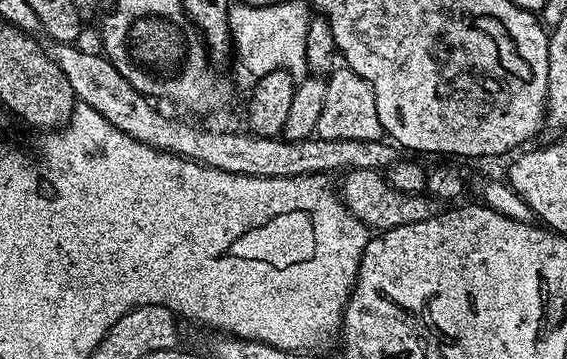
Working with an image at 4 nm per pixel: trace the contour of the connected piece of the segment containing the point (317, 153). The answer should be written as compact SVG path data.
M49 41L46 49L52 60L66 72L66 80L70 80L70 88L74 88L77 103L94 108L101 116L106 116L114 128L122 128L126 136L134 136L134 140L142 140L142 144L150 144L155 150L165 150L168 154L177 154L180 158L186 158L189 162L201 162L204 166L218 168L227 174L249 174L259 178L289 178L290 176L302 176L303 174L327 174L332 170L347 172L350 170L378 170L387 171L390 164L398 161L398 150L388 140L326 140L319 136L313 136L306 140L286 142L283 137L259 138L251 132L244 134L231 134L224 130L219 134L216 130L203 130L200 126L191 126L180 118L171 118L159 110L159 105L153 104L143 94L139 94L126 79L110 64L110 60L103 53L91 54L88 50L79 50L79 45L70 42Z

